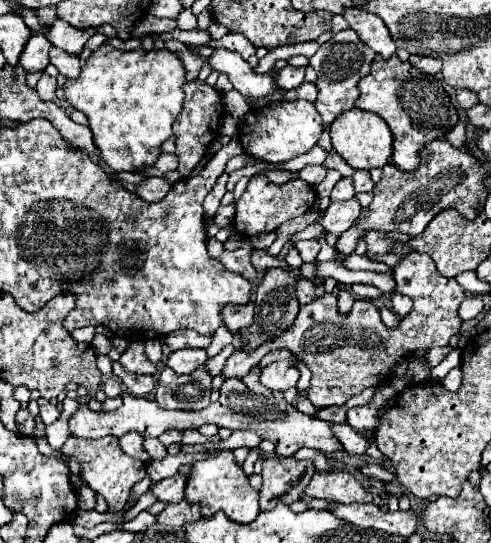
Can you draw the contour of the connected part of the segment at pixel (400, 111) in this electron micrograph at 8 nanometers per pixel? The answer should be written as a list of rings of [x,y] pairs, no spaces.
[[[375,56],[371,62],[371,72],[359,80],[359,98],[355,102],[357,108],[379,114],[393,132],[393,156],[391,162],[409,172],[419,164],[419,150],[437,138],[445,138],[445,134],[457,124],[459,116],[455,106],[449,100],[439,76],[429,76],[413,68],[409,62],[401,62],[397,56],[381,58]]]

